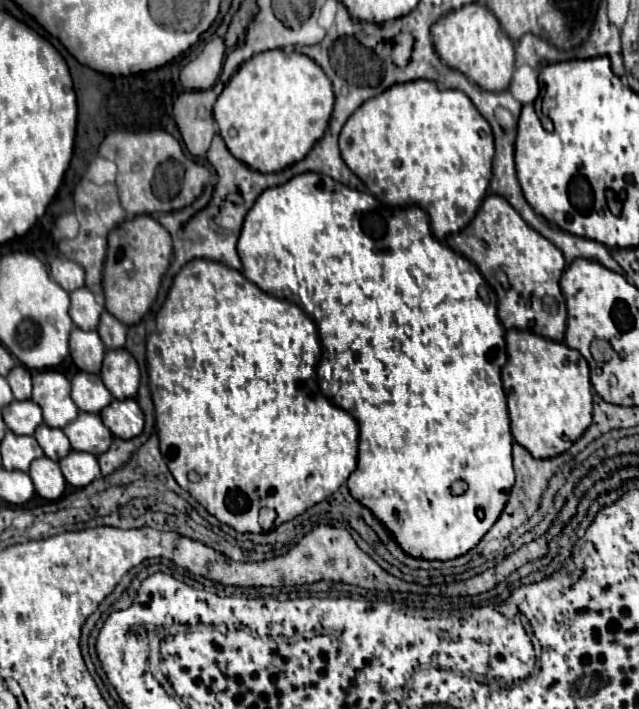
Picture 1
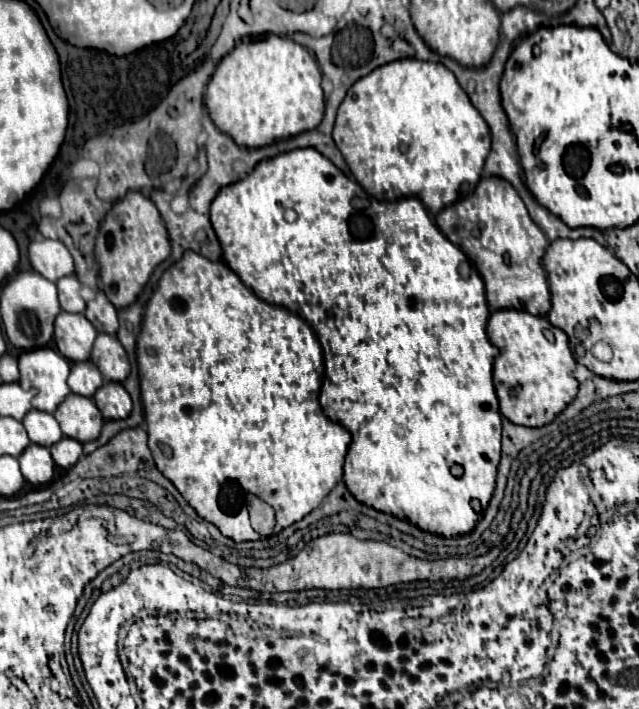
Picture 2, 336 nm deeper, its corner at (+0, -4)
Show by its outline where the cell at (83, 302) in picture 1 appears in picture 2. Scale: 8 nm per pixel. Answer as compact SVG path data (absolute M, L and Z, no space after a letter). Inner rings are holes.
M66 276L56 282L58 286L58 298L64 312L80 314L86 310L86 302L80 296L80 282L76 276Z

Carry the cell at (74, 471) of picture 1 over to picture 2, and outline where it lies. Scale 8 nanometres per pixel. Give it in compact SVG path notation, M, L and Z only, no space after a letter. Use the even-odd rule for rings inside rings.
M62 438L60 442L52 444L50 454L52 454L54 462L60 468L68 470L68 468L72 468L80 460L80 456L82 456L82 444L76 442L76 440L70 440L70 438Z

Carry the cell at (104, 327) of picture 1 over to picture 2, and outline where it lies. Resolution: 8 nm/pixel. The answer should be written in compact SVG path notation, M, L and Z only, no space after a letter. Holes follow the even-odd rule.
M98 292L96 298L92 302L88 302L86 318L94 324L94 328L98 332L106 332L110 336L114 336L118 332L116 308L110 304L110 300L106 298L104 292Z

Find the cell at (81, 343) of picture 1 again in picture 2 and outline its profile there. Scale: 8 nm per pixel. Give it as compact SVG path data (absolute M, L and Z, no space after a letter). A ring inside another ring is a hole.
M68 312L58 314L54 342L58 352L70 362L88 360L96 336L98 336L96 328L86 320L84 314L68 314Z

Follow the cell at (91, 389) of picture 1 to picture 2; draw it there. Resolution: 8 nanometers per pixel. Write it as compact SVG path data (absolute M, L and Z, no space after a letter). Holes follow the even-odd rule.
M76 362L76 364L72 364L70 378L68 378L68 386L70 386L70 390L74 394L92 398L94 392L102 384L104 384L102 374L98 372L98 368L92 362Z

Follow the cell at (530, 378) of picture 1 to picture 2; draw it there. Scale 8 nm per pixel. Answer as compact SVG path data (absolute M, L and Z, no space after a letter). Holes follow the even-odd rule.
M496 310L488 320L486 332L490 342L498 348L498 356L494 360L494 386L504 418L512 424L540 428L550 424L572 404L578 394L578 380L574 376L576 360L570 350L568 336L562 330L552 328L546 318L532 316L528 312ZM546 330L554 334L554 340L544 336Z

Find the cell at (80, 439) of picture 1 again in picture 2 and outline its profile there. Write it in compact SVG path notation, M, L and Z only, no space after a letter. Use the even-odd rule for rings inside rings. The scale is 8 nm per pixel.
M70 394L54 412L64 436L78 440L80 444L92 442L100 436L104 418L98 412L92 398L84 398L78 394Z

